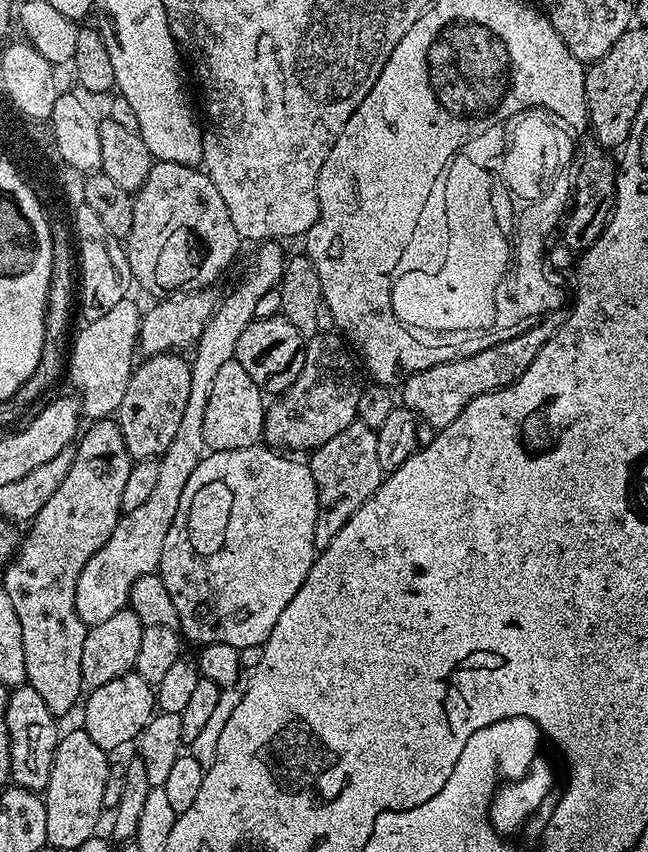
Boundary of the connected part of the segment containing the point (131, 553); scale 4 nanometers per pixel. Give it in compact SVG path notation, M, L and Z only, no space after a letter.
M265 240L255 245L256 253L244 272L244 277L228 292L228 297L221 299L216 305L216 311L206 322L202 334L196 339L194 351L190 356L190 396L187 399L186 410L183 411L182 422L174 433L174 440L159 457L158 479L154 481L154 491L150 499L138 510L123 513L120 521L114 526L114 534L86 562L82 574L78 574L78 584L74 590L74 606L78 618L89 626L98 622L106 622L118 610L129 607L128 596L132 592L134 582L143 576L151 576L160 567L162 558L162 542L166 542L166 533L170 530L170 522L174 522L174 514L178 514L178 502L182 499L182 490L194 474L194 466L204 459L206 449L202 438L202 418L206 414L206 398L210 396L210 386L218 369L226 366L226 362L234 359L238 338L242 330L254 318L254 305L258 298L266 294L266 290L277 287L280 275L284 272L286 251L283 243L276 240Z

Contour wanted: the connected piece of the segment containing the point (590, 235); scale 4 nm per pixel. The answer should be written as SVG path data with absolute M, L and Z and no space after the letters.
M587 135L581 138L580 144L578 140L578 147L574 152L576 185L572 188L572 200L570 196L570 203L562 220L562 242L576 254L584 253L594 242L598 242L602 230L612 218L612 207L616 205L617 161L609 149L599 144L595 135Z

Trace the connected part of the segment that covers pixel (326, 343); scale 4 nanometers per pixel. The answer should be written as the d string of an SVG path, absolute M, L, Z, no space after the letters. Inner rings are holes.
M321 330L307 337L304 345L304 365L298 378L294 378L291 386L273 399L276 400L273 404L271 401L267 405L267 415L280 416L280 420L265 419L262 437L265 445L276 450L315 450L330 442L334 434L342 434L346 426L357 423L361 373L343 335L339 331L331 331Z

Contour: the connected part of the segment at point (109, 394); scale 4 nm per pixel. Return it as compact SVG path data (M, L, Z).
M125 298L107 314L102 314L102 318L87 321L83 325L85 328L77 336L75 333L70 344L66 372L67 375L72 375L72 384L80 391L78 407L89 421L111 417L122 405L122 398L125 397L127 384L133 373L134 361L138 356L141 319L142 308L132 298Z

